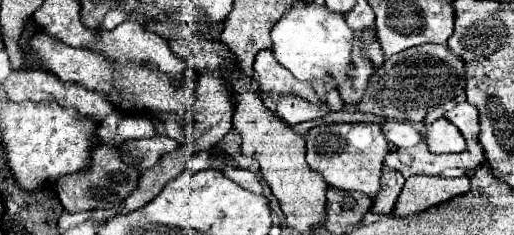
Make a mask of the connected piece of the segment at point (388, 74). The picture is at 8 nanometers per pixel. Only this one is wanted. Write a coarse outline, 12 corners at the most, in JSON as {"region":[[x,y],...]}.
{"region":[[448,45],[388,57],[344,111],[424,121],[466,87]]}

